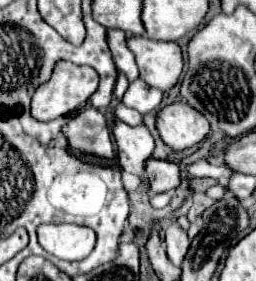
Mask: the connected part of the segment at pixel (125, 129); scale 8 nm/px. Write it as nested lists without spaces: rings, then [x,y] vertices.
[[[114,121],[114,139],[118,149],[118,163],[124,171],[138,175],[142,181],[146,181],[146,159],[154,151],[154,137],[146,129],[146,125],[130,127],[122,121]]]

